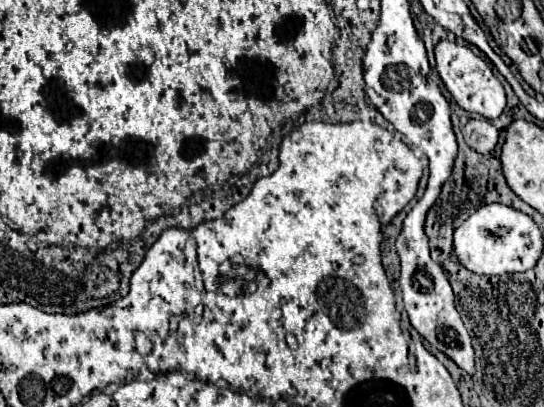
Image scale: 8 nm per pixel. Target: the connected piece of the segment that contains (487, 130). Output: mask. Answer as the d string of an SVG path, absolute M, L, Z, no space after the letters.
M470 119L462 127L462 133L476 153L492 153L498 143L498 129L486 119Z

